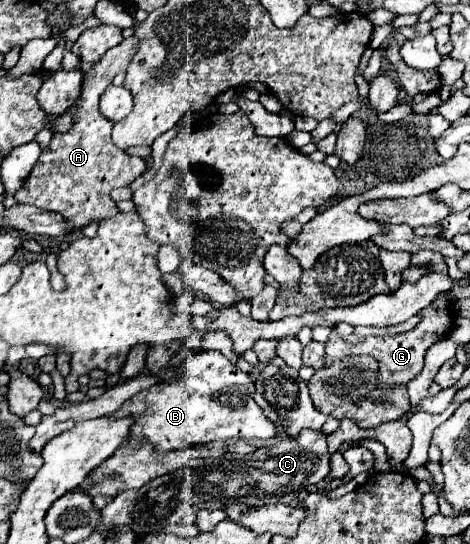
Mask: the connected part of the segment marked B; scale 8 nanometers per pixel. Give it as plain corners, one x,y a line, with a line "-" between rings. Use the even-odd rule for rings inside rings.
202,350
192,354
184,366
182,366
182,378
178,382
158,382
148,390
138,392
136,396
132,396
130,400
126,400
122,404
122,408
118,412
114,412
114,416
132,416
134,424
130,430
130,440
140,440
140,438
148,438
148,442
154,444
156,452
170,452
170,450
182,450
182,448
190,448
194,444
206,444
206,442
214,442
214,440
270,440
278,434
278,428
268,422
264,418
264,412
260,410
260,406
254,402
254,382
252,378
242,372
236,364
228,362
228,358
224,358
224,354
220,354
218,350

